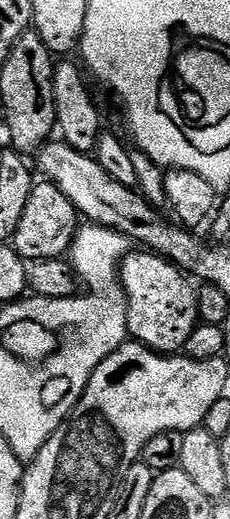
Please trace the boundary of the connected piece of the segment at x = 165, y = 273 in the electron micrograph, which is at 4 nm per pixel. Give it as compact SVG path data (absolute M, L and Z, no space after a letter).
M132 249L120 263L120 284L124 286L124 296L128 302L128 334L135 342L159 351L162 355L175 355L183 352L190 333L200 323L197 288L188 284L189 276L175 263L168 262L163 255L157 255L147 249Z

